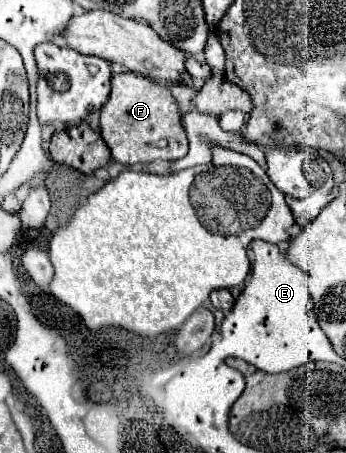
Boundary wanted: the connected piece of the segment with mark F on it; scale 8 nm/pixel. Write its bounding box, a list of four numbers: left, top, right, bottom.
[100,73,188,165]

